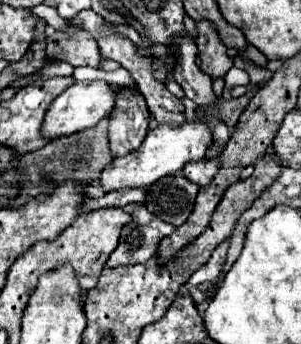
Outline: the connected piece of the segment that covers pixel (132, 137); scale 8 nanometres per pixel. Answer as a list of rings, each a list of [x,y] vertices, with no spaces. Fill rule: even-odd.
[[[121,88],[117,94],[117,104],[111,112],[109,122],[109,140],[111,156],[119,158],[135,152],[145,140],[149,126],[149,110],[145,98],[131,88]],[[143,102],[143,106],[141,106]]]

